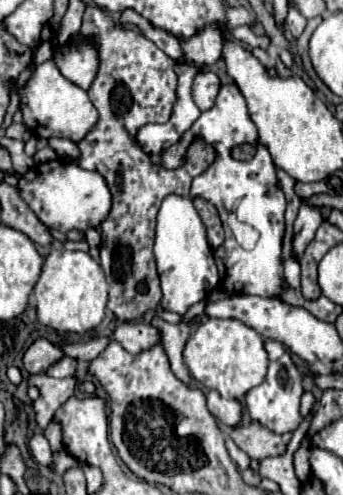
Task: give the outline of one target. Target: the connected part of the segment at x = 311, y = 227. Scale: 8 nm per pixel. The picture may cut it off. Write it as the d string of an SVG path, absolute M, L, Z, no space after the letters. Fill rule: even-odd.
M303 203L295 219L295 237L293 237L293 253L297 259L303 255L305 247L313 241L313 235L321 223L323 223L321 209L315 205Z

